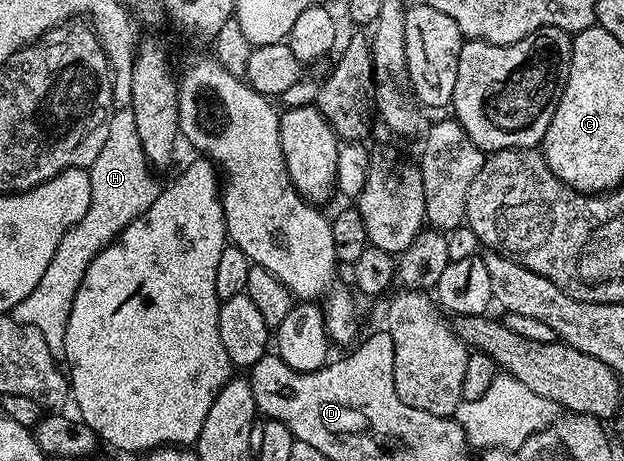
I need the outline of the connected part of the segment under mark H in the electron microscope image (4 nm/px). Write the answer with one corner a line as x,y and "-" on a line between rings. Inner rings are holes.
119,108
111,115
111,123
109,124
109,136
105,140
105,145
101,147
101,153
98,154
97,160
93,160
93,164
89,168
91,176
91,203
89,204
89,212
85,212
85,216
81,216
81,220
77,224
73,224
73,228
69,228
69,232
65,232
65,236
61,236
61,244
57,244
57,252
53,252
53,260
49,260
49,268
45,268
45,276
41,276
41,284
37,284
37,288
33,288
33,292
29,292
29,296
25,296
25,300
21,300
21,304
17,308
17,319
23,325
32,325
37,328
37,332
41,332
41,336
45,336
45,344
49,344
49,352
56,359
62,359
65,352
65,328
69,320
69,312
73,308
73,296
77,296
77,288
81,284
81,280
85,276
85,268
89,268
91,261
103,251
116,236
121,233
129,224
133,224
133,220
137,220
137,216
144,214
153,204
153,200
157,200
161,186
155,183
152,167
147,161
145,152
141,148
141,136
137,136
137,120
133,116
130,108

